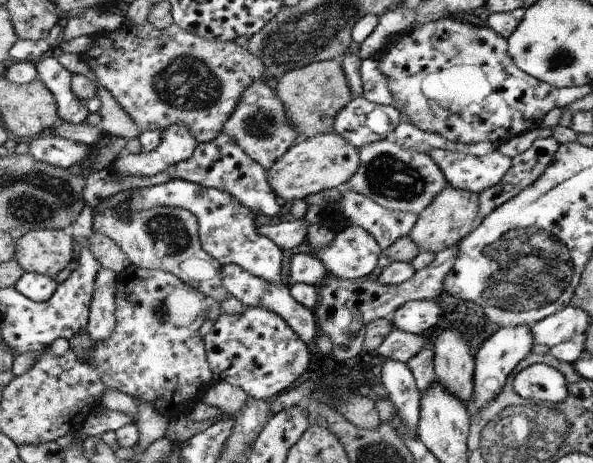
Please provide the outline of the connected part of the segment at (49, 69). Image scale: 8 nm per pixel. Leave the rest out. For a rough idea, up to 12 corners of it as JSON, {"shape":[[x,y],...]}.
{"shape":[[58,58],[37,63],[38,78],[57,100],[58,112],[89,115],[74,94],[73,77]]}

